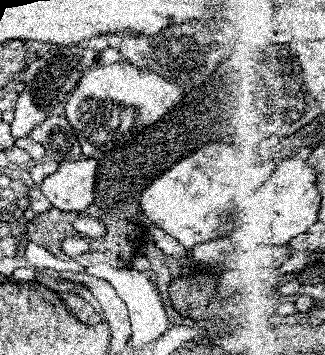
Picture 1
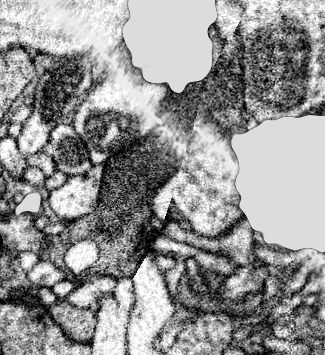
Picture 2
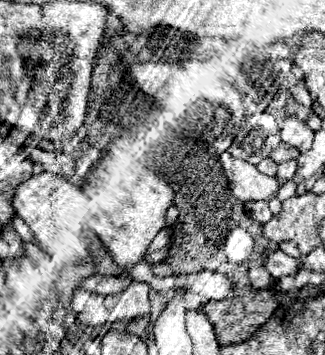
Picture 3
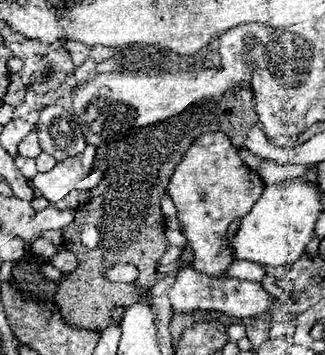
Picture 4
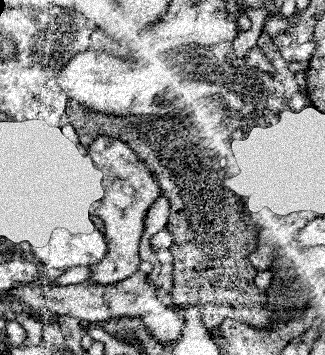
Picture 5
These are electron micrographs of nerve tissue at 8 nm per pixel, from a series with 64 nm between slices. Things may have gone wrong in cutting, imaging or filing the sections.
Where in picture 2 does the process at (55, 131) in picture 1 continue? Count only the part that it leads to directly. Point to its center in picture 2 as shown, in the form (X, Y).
(65, 146)

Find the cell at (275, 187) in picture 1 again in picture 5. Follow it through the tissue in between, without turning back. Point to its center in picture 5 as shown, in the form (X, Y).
(59, 234)

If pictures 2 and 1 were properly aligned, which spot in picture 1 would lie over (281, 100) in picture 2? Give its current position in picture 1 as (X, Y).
(284, 113)

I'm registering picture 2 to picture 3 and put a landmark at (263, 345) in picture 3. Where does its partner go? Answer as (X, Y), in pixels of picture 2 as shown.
(57, 352)

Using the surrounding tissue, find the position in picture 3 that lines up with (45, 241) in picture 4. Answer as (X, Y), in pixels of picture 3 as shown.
(283, 257)

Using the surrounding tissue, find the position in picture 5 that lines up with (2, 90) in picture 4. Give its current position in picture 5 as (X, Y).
(316, 93)

